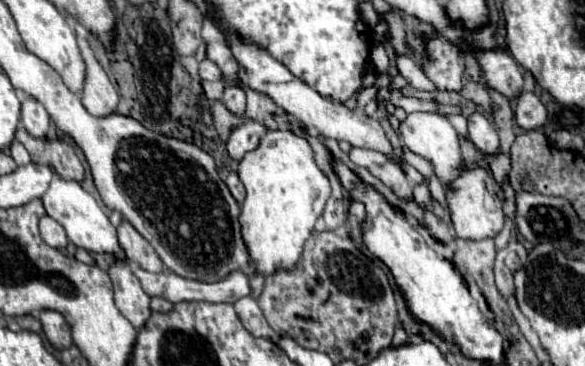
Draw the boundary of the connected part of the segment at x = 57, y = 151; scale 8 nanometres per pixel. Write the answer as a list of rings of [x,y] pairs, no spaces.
[[[24,127],[16,131],[16,139],[28,149],[34,163],[50,165],[56,169],[58,175],[64,179],[80,181],[84,177],[84,167],[74,149],[66,141],[46,141],[46,139],[34,139],[26,133]]]

